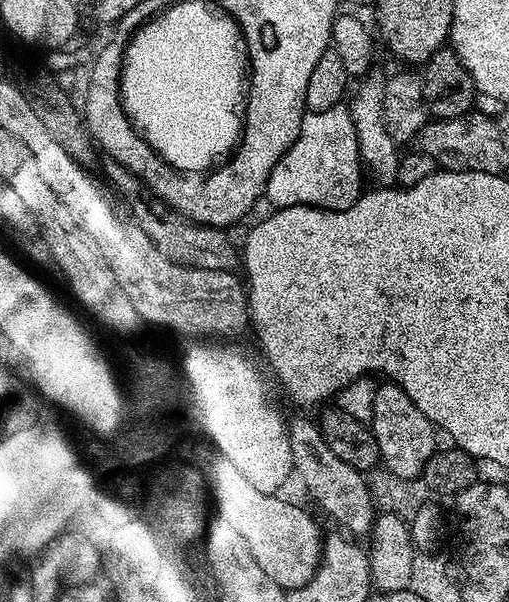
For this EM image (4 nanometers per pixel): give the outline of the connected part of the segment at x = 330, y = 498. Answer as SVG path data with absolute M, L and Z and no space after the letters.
M298 416L288 424L290 445L294 455L294 472L310 487L310 492L322 503L322 508L334 520L343 520L355 537L373 533L376 505L367 477L353 468L328 446L319 425L306 416Z

